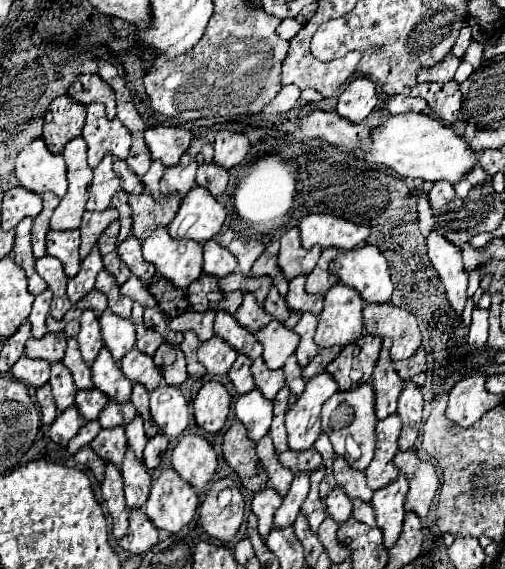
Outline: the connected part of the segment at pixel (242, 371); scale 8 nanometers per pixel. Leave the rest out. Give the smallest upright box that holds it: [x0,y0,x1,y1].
[228,354,256,394]

